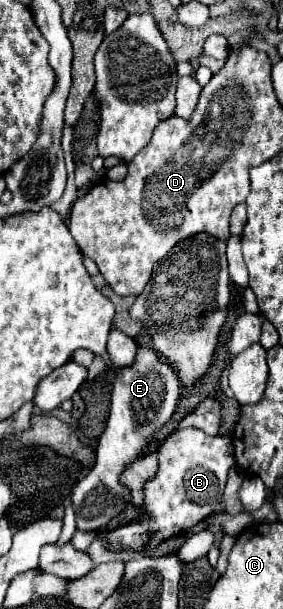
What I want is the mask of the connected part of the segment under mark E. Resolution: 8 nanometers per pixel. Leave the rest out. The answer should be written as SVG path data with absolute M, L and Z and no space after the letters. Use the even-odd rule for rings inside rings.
M138 346L134 362L116 370L110 416L96 448L96 464L78 480L70 494L78 530L100 530L130 504L128 490L120 484L118 474L124 472L130 462L142 456L142 450L150 438L174 414L180 390L180 378L176 370L154 348L148 346Z

